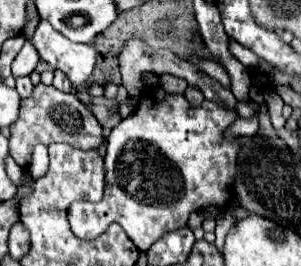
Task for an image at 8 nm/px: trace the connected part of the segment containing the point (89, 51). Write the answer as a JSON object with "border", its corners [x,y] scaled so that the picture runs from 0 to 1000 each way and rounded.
{"border":[[[136,75],[116,128],[96,143],[130,211],[176,256],[209,263],[249,323],[289,323],[316,263],[322,188],[309,165],[249,165],[169,105],[156,75]]]}

